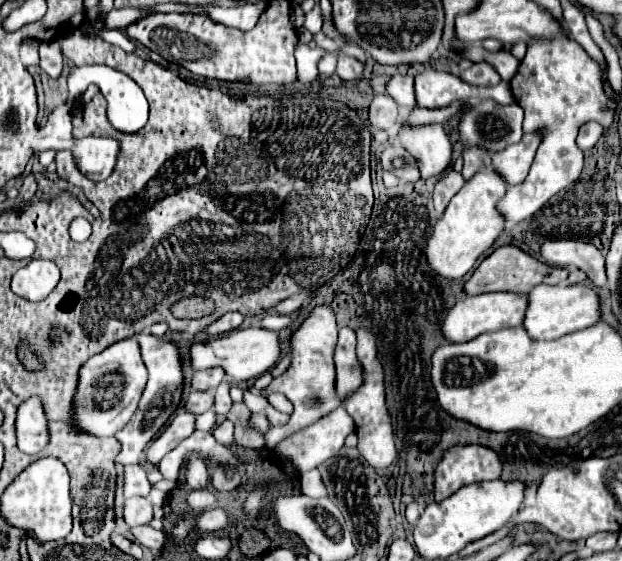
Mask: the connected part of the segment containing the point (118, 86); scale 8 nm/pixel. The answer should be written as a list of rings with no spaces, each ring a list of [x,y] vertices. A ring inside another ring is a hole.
[[[85,65],[85,67],[75,67],[75,69],[71,69],[69,79],[67,79],[67,103],[72,104],[74,99],[82,94],[91,83],[99,85],[101,93],[105,95],[105,99],[107,99],[107,103],[109,103],[109,107],[107,107],[107,117],[109,117],[109,121],[111,121],[111,125],[113,125],[115,129],[125,131],[125,133],[135,133],[137,129],[141,129],[141,127],[147,123],[149,105],[147,105],[147,99],[145,99],[141,87],[139,87],[129,75],[125,75],[125,73],[117,71],[117,69],[111,69],[111,67],[107,67],[107,65]]]

